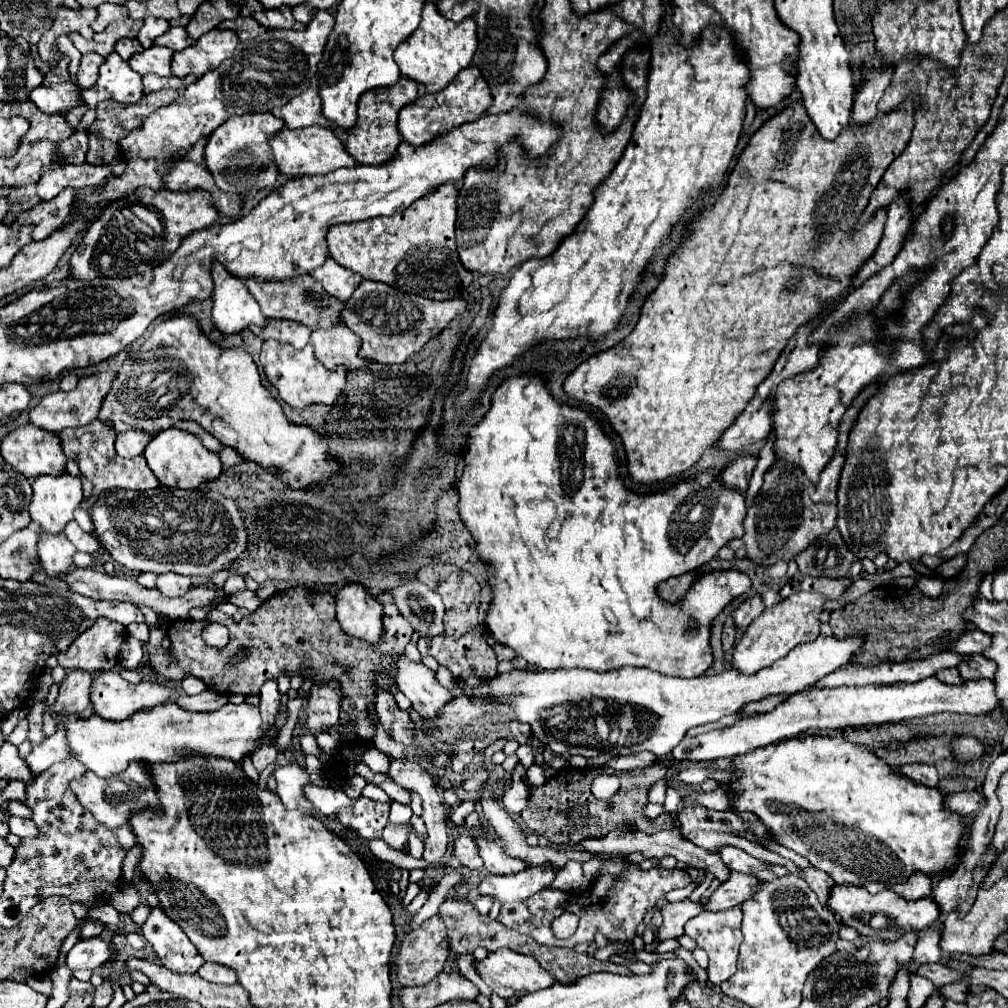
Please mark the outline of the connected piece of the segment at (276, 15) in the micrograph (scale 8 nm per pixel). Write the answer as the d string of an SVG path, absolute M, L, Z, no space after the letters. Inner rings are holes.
M283 6L283 8L277 8L277 10L261 10L261 12L255 12L253 18L269 28L269 30L277 30L277 28L289 28L289 30L305 30L305 24L297 22L293 16L291 16L291 8L289 6Z

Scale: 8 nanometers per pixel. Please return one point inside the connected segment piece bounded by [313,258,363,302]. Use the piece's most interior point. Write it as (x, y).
(338, 281)

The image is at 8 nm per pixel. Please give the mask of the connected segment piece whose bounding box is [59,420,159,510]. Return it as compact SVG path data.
M95 420L83 428L73 428L73 430L63 430L59 434L61 438L61 446L67 454L67 458L77 460L77 466L81 470L81 474L93 484L93 496L89 498L89 502L85 504L85 510L91 508L91 504L97 500L97 496L101 492L105 492L107 488L133 488L133 490L145 490L145 488L157 488L159 482L155 478L155 474L149 470L147 462L143 456L127 460L121 458L115 448L113 448L113 440L115 440L117 432L111 430L111 426Z

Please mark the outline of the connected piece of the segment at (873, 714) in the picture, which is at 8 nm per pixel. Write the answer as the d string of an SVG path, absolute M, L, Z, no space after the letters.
M935 676L925 678L915 684L895 682L885 686L841 686L841 688L811 688L801 694L789 696L785 702L777 704L775 710L767 714L755 714L751 718L737 720L733 726L713 730L707 734L699 734L695 738L683 738L677 748L673 748L673 758L693 760L693 762L711 762L719 758L747 754L749 750L797 736L801 732L817 732L817 730L835 730L835 728L857 728L865 724L887 724L887 722L903 722L911 718L921 718L939 712L955 712L955 714L987 714L999 708L999 698L995 694L995 682L981 678L969 680L965 686L949 686L937 680Z

